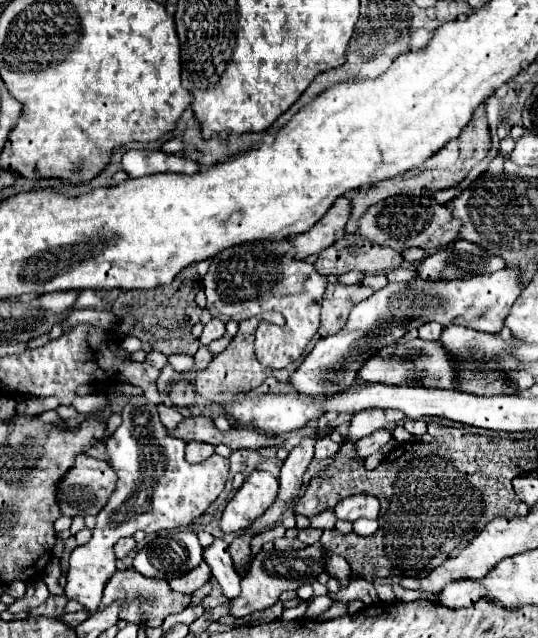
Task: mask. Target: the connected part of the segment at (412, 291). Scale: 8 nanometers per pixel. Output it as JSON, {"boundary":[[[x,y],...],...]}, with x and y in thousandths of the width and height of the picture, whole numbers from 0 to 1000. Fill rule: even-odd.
{"boundary":[[[946,420],[868,439],[760,439],[719,445],[690,467],[667,473],[652,486],[645,508],[626,524],[597,530],[589,536],[582,552],[541,589],[537,602],[563,618],[619,618],[619,611],[641,611],[641,605],[652,605],[660,599],[660,586],[678,567],[675,561],[701,552],[716,539],[742,533],[764,514],[779,514],[794,505],[816,505],[820,511],[853,508],[864,514],[920,524],[935,514],[935,498],[965,461],[965,423]]]}

